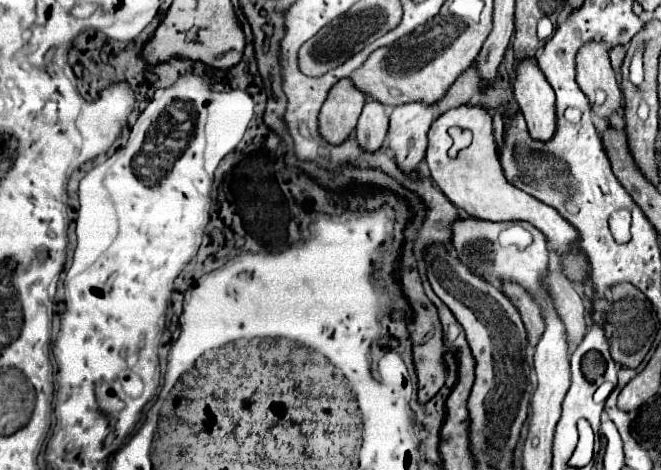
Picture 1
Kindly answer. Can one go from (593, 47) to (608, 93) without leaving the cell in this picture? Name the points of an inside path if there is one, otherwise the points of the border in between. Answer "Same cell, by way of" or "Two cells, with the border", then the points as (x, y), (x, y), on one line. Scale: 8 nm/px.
Same cell, by way of (592, 71), (609, 92)

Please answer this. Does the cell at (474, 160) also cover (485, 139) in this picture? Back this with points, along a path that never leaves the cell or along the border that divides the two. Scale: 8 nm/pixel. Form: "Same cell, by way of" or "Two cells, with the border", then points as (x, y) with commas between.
Same cell, by way of (483, 150)

